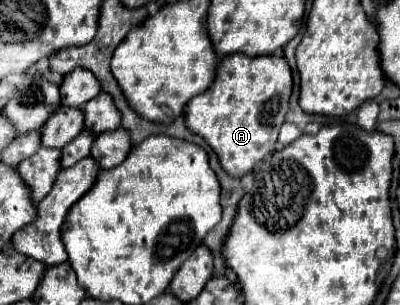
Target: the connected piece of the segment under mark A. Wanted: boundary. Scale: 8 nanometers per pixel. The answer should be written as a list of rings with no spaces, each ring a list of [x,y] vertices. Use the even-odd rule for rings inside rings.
[[[230,54],[222,58],[214,84],[204,92],[192,98],[188,102],[186,110],[186,126],[204,136],[208,144],[214,148],[214,152],[220,158],[222,168],[230,176],[244,176],[254,168],[256,162],[260,162],[266,154],[272,154],[276,150],[278,132],[284,124],[284,116],[288,112],[288,102],[292,96],[292,70],[284,56],[246,56],[246,54]]]

